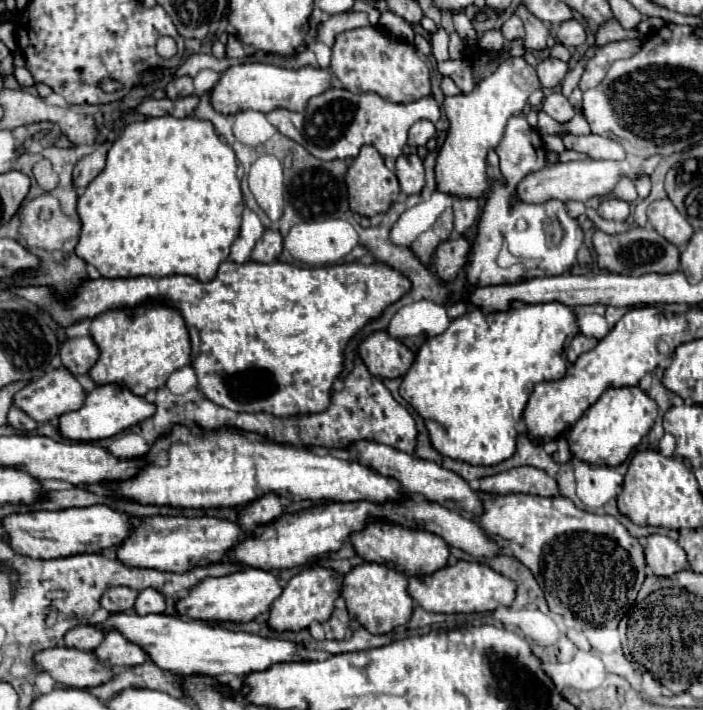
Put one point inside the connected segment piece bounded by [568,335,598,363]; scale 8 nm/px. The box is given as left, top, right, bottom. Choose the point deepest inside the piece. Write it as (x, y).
(581, 344)

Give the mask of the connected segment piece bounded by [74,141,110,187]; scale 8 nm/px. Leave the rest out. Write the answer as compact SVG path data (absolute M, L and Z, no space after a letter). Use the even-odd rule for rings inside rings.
M108 141L100 143L100 145L96 145L96 149L90 155L82 157L76 163L76 167L74 167L74 185L76 187L86 187L104 169L108 147L110 147Z

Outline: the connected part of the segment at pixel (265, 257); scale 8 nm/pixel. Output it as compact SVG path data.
M266 229L252 249L252 259L258 263L272 263L282 251L282 235L278 231Z

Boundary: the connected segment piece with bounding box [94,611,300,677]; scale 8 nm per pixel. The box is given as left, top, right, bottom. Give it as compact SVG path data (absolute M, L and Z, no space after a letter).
M134 611L124 613L112 613L102 623L94 625L96 629L114 629L122 633L130 643L142 647L148 657L152 657L152 663L160 669L180 673L180 675L224 675L232 673L238 677L244 677L252 671L264 671L274 663L286 663L286 661L300 661L296 651L300 649L296 643L282 641L282 639L264 639L252 633L244 631L228 631L218 625L208 625L204 621L194 619L182 619L174 615L136 615Z

